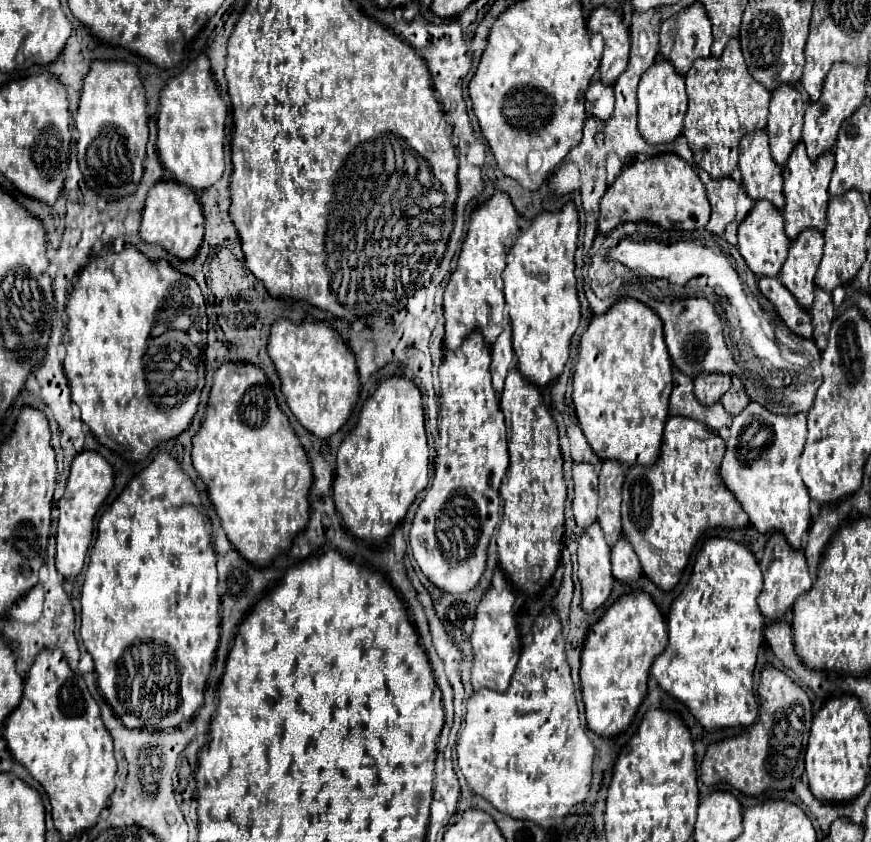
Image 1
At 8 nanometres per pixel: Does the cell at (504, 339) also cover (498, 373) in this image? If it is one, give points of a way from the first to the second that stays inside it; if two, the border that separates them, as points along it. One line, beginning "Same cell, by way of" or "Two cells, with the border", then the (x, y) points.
Same cell, by way of (507, 360)

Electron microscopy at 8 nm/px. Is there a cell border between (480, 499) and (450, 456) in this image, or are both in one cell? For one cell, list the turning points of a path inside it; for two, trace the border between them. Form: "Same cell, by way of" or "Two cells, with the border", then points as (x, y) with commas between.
Same cell, by way of (472, 494), (466, 476), (459, 472)

